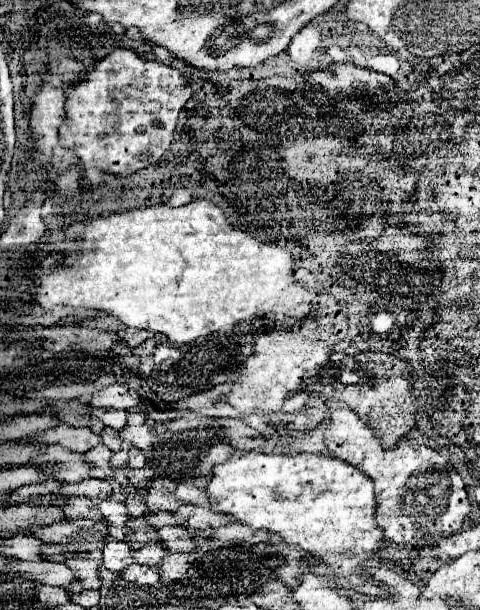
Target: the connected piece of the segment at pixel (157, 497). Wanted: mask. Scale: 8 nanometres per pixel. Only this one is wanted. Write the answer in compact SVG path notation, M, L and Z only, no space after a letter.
M160 479L158 483L152 485L150 495L146 497L146 505L150 511L176 511L178 507L184 505L184 501L174 497L174 485L170 485L170 481Z

